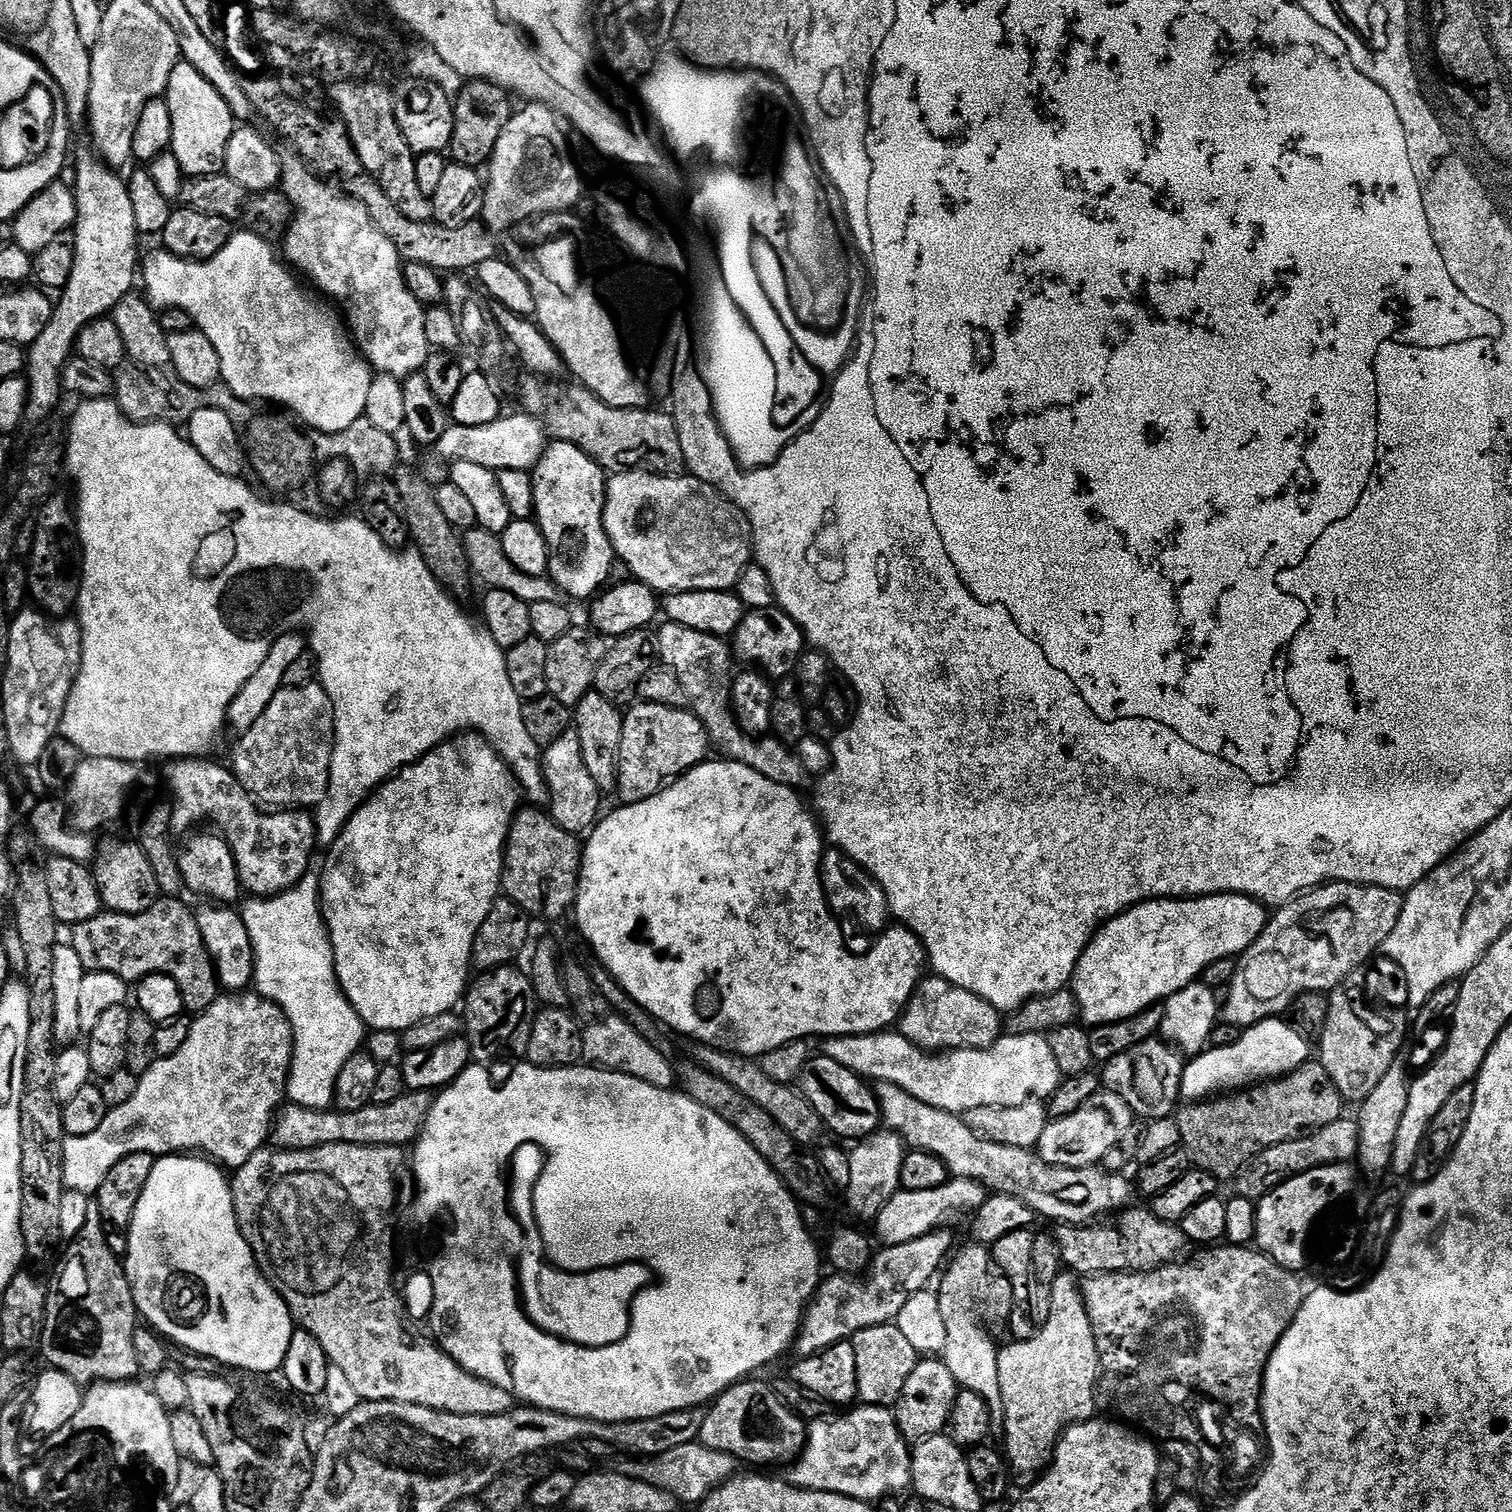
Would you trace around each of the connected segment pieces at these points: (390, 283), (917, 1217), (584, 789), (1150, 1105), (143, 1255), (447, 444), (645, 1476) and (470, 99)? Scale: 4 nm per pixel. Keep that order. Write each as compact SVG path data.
M290 154L290 156L285 155L280 161L280 183L278 185L279 191L283 192L284 197L288 199L288 205L291 206L293 214L292 220L288 223L288 231L284 233L282 237L282 245L284 244L284 252L282 248L282 256L285 261L301 277L309 276L318 287L321 288L319 291L323 293L329 301L335 302L342 309L344 307L343 315L346 317L346 324L352 327L352 336L351 339L354 341L359 353L368 361L369 365L379 375L382 376L395 376L397 378L407 378L409 376L417 375L423 369L424 364L428 361L430 355L430 347L426 340L426 318L424 317L426 308L425 305L418 302L418 298L414 298L414 294L410 294L410 290L406 290L406 284L404 282L404 269L402 267L401 256L394 248L393 242L390 242L381 230L378 230L378 227L375 226L374 222L371 221L370 214L367 213L364 205L360 204L358 200L347 195L344 192L344 189L340 186L337 186L335 183L329 182L325 177L317 175L316 172L312 170L296 154Z
M950 1178L938 1190L899 1191L886 1202L886 1206L877 1214L874 1221L876 1236L885 1245L910 1242L914 1238L930 1236L933 1232L943 1229L948 1217L958 1212L975 1212L982 1207L988 1197L988 1190L980 1181Z
M576 731L562 734L562 738L558 738L558 742L543 749L542 759L544 777L548 783L552 820L567 832L581 834L580 832L585 831L584 833L587 833L597 823L598 817L601 815L602 793L594 782L594 778L590 778L590 770L586 770L586 762L582 762L582 742L578 742Z
M1153 1038L1118 1054L1103 1065L1102 1084L1118 1094L1130 1110L1144 1122L1169 1119L1181 1103L1180 1087L1185 1057L1163 1038Z
M169 1154L167 1156L161 1156L156 1161L154 1170L150 1170L150 1178L146 1182L146 1190L142 1190L142 1198L138 1198L138 1206L134 1210L134 1218L132 1219L132 1224L128 1228L128 1255L123 1257L122 1263L124 1265L124 1273L128 1275L128 1281L132 1287L132 1297L136 1303L137 1313L141 1317L144 1316L148 1319L148 1324L152 1328L157 1328L159 1335L163 1337L165 1341L173 1340L176 1344L181 1344L182 1347L188 1348L189 1353L198 1356L209 1356L211 1360L216 1361L217 1365L224 1366L224 1364L229 1364L232 1368L245 1368L248 1372L276 1372L279 1373L284 1366L284 1359L286 1358L286 1350L290 1350L290 1338L294 1331L294 1321L292 1319L292 1312L288 1308L288 1304L282 1297L276 1293L275 1288L273 1288L272 1283L260 1273L260 1265L256 1263L256 1256L252 1252L252 1248L246 1242L246 1238L242 1234L242 1230L238 1226L238 1218L236 1217L236 1211L234 1210L234 1202L232 1201L232 1186L229 1177L226 1175L225 1169L221 1165L213 1162L211 1159L205 1158L200 1154Z
M525 412L517 413L501 416L489 424L462 426L453 423L434 445L435 455L445 462L475 462L477 466L496 464L496 472L502 469L531 471L548 445L548 435L539 420Z
M699 1442L666 1450L666 1454L621 1460L624 1460L618 1465L621 1475L646 1482L658 1490L666 1490L675 1496L681 1505L699 1505L701 1500L709 1496L714 1489L721 1488L738 1472L738 1461L735 1456L722 1450L710 1450L710 1446Z
M468 80L463 83L461 91L453 101L455 110L454 134L451 136L448 147L449 155L452 154L451 159L455 163L467 168L479 169L491 159L493 148L514 111L514 105L511 104L510 100L512 100L511 95L504 88L500 88L488 80Z

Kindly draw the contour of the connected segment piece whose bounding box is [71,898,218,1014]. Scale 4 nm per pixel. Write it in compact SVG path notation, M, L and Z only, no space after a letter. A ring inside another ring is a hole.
M161 898L150 910L133 916L101 911L100 915L71 929L72 948L88 970L118 974L118 978L129 982L139 982L154 974L174 978L184 992L187 1011L192 1014L205 1012L218 995L216 965L202 942L195 911L182 901L180 898Z

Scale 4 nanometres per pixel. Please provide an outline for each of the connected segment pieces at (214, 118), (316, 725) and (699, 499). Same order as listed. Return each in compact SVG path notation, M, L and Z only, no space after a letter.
M181 62L170 74L166 99L170 106L170 122L174 122L170 150L178 158L185 177L221 175L226 146L234 131L234 117L222 94L218 94L194 66Z
M313 682L297 688L280 688L278 694L266 706L262 718L239 737L236 757L230 761L238 782L251 794L257 805L272 810L312 810L321 804L328 793L330 762L336 745L336 708L332 704L333 693Z
M629 470L617 472L607 481L604 489L604 529L610 542L612 551L626 567L632 571L631 575L641 584L649 584L652 591L657 594L671 594L674 592L693 592L694 590L714 590L715 592L727 592L735 589L740 575L753 563L752 528L741 513L740 509L727 500L725 496L719 496L706 482L687 474L679 476L662 476L647 470Z

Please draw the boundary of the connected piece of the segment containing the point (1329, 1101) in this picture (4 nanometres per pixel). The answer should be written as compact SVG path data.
M1309 1062L1301 1068L1295 1068L1287 1076L1271 1082L1199 1102L1185 1103L1175 1113L1174 1119L1180 1131L1180 1143L1188 1153L1189 1161L1195 1167L1215 1176L1217 1181L1224 1182L1239 1176L1249 1163L1256 1159L1258 1153L1265 1152L1270 1146L1278 1146L1287 1140L1297 1140L1299 1136L1307 1136L1317 1132L1319 1128L1330 1126L1330 1122L1338 1122L1345 1115L1344 1108L1346 1101L1342 1098L1338 1086L1334 1086L1330 1074L1326 1074L1319 1062Z

